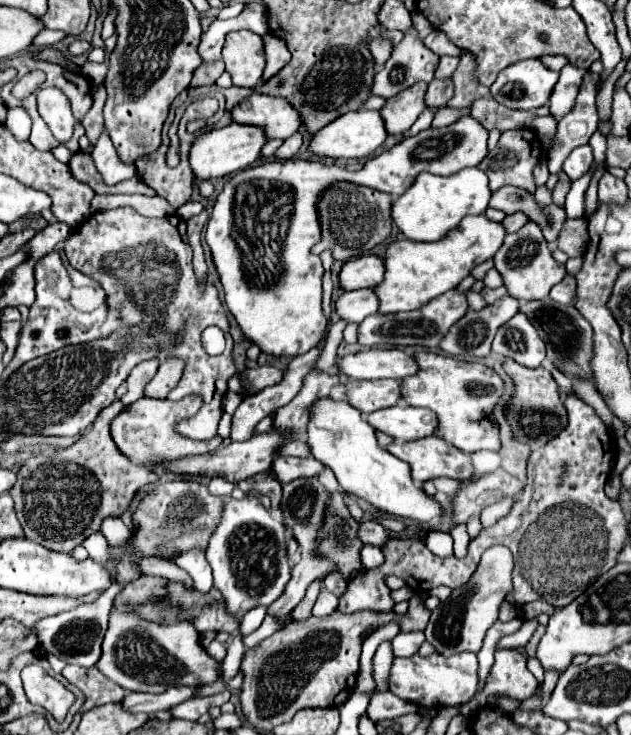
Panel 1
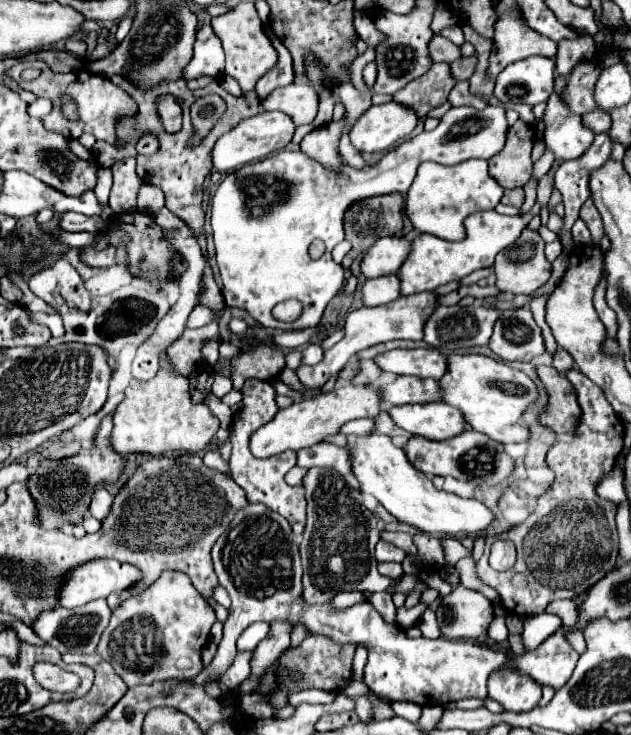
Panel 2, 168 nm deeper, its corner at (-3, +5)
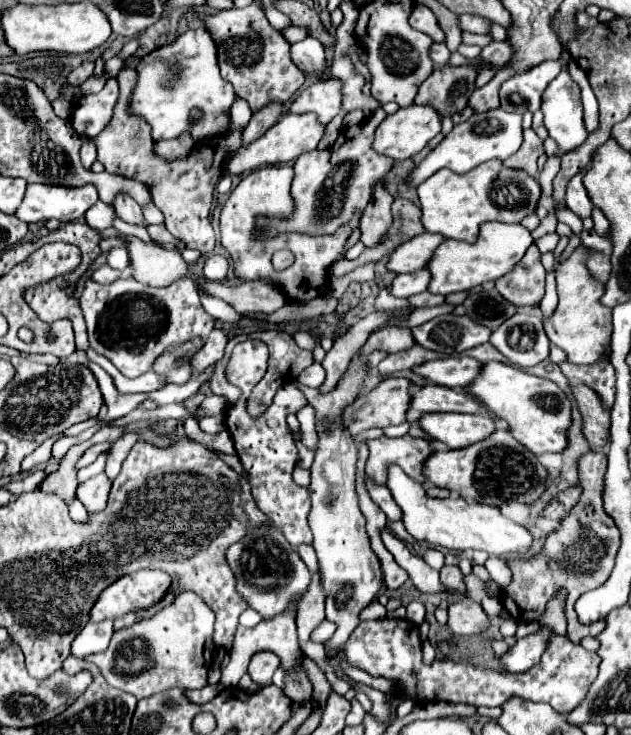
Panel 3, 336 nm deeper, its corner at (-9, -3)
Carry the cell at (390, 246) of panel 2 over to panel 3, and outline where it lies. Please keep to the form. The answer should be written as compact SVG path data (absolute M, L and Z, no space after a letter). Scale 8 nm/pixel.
M421 233L413 237L411 241L399 245L391 253L387 261L387 269L391 273L413 273L423 269L441 241L443 237L435 237L435 233Z

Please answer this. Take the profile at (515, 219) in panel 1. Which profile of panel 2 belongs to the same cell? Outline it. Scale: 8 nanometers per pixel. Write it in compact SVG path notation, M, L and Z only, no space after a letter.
M531 177L531 181L529 181L523 189L525 189L525 203L523 203L521 211L523 211L523 213L527 213L527 211L535 205L535 189L537 189L537 179L535 179L535 177Z

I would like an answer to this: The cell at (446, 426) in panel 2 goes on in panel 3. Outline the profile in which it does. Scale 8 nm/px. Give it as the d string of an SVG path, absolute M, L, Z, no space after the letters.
M427 413L419 419L419 427L431 437L445 443L449 449L459 449L483 441L495 431L495 421L483 413Z

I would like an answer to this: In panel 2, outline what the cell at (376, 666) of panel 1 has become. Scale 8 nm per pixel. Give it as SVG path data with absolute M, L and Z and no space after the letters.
M381 591L381 593L373 593L373 599L369 599L369 603L375 605L375 609L381 613L381 617L385 621L393 621L395 623L395 605L391 601L391 593L389 591Z

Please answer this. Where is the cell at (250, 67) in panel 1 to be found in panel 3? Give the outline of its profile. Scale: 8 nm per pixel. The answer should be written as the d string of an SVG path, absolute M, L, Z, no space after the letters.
M251 3L243 9L227 9L205 19L207 31L217 43L221 75L233 85L235 93L243 97L251 111L261 109L269 101L289 101L295 91L305 83L305 75L291 63L289 43L273 29L257 3Z

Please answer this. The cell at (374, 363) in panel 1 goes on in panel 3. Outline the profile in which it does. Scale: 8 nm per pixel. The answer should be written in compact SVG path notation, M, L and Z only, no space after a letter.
M443 357L443 359L425 361L421 365L415 365L411 371L421 375L429 383L459 389L471 383L479 375L481 365L483 363L471 357Z

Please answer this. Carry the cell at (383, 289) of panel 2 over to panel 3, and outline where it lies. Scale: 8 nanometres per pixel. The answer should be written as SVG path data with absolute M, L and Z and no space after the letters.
M419 269L415 273L403 273L403 275L397 275L391 283L391 295L393 297L405 297L409 299L411 295L417 295L421 291L427 289L429 285L429 273L427 269Z

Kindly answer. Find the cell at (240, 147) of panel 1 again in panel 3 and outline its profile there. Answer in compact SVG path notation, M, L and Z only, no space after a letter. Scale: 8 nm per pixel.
M307 113L307 115L285 115L271 129L267 129L265 135L261 135L257 141L249 143L247 147L241 147L233 155L233 159L229 161L227 169L229 169L231 175L241 175L245 171L259 169L259 167L265 167L265 165L279 165L279 163L295 161L299 155L303 155L307 151L313 151L317 147L319 139L323 137L323 129L325 127L315 121L313 113Z

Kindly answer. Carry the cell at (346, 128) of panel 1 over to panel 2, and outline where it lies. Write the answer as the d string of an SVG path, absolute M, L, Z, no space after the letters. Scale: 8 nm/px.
M389 101L383 105L373 105L365 115L361 115L351 127L349 137L361 153L387 151L397 141L413 133L417 121L419 117L415 109Z

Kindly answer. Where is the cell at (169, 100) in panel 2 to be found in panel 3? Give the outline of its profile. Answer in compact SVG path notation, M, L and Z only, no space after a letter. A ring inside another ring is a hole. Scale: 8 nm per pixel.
M189 29L173 43L151 51L139 61L137 73L139 79L133 91L131 111L135 115L143 115L151 123L151 135L155 141L173 139L183 131L191 131L195 143L201 143L227 129L229 119L225 117L225 111L231 107L235 91L219 73L217 45L205 29ZM193 107L201 109L203 117L191 127L189 111Z

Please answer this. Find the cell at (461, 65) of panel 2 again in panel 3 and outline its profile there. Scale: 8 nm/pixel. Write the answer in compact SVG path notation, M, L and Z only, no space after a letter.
M493 41L487 47L483 47L481 55L479 55L481 63L485 63L485 67L491 67L491 69L503 67L509 61L509 57L511 57L511 49L509 49L507 41L501 41L501 43Z

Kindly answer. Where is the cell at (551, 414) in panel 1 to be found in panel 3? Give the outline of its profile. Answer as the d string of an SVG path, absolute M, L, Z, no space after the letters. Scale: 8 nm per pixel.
M571 385L571 393L577 401L577 409L583 417L583 437L589 443L591 451L605 449L609 443L609 413L599 405L599 397L595 397L593 389L587 385Z

